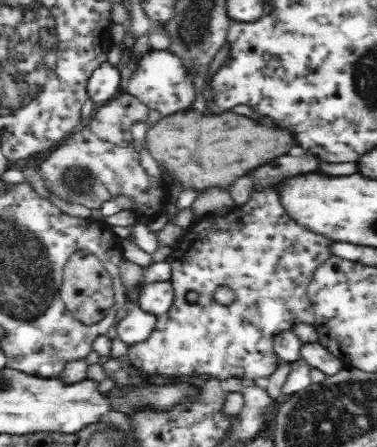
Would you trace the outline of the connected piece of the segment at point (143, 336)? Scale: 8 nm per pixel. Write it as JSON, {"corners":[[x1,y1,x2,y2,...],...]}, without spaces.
{"corners":[[137,306,126,310,126,313,116,320,117,339,128,347,143,343,150,338,150,334,154,331,155,319,156,317,144,313]]}

